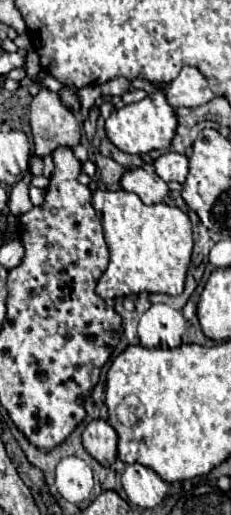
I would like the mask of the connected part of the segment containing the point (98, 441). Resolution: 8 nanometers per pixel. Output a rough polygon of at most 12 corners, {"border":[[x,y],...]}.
{"border":[[108,420],[82,432],[86,452],[102,466],[116,460],[116,432]]}

